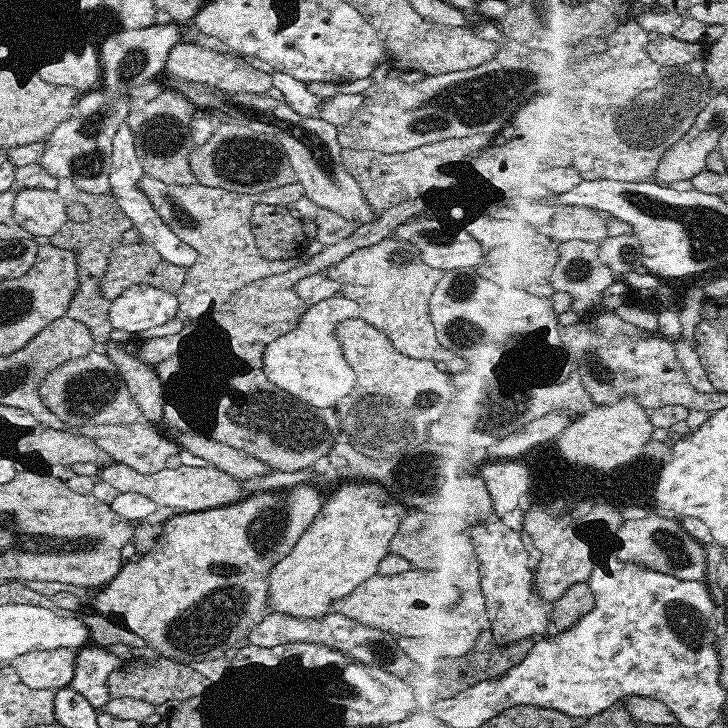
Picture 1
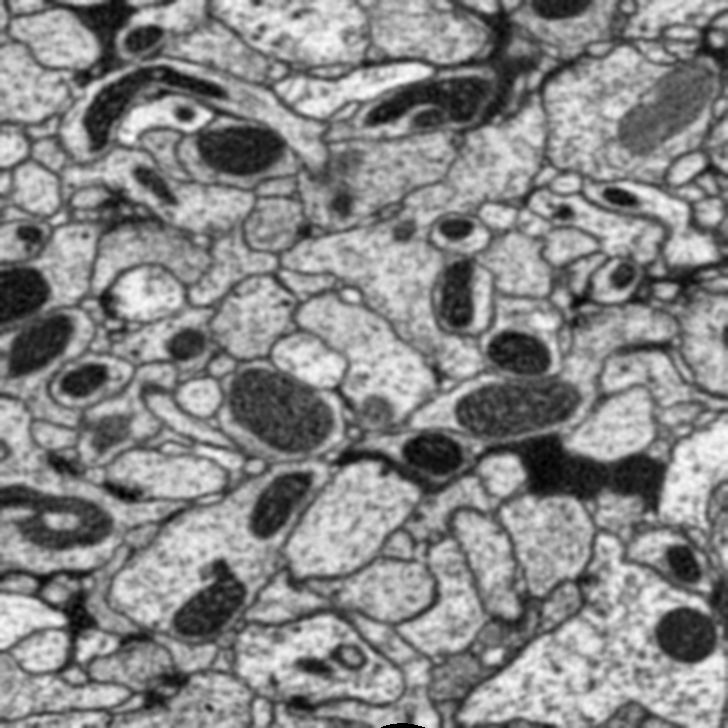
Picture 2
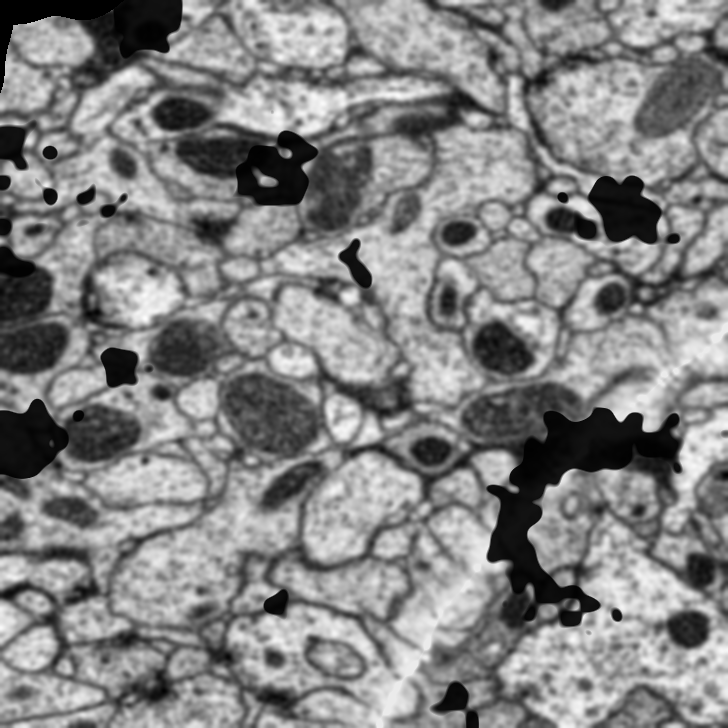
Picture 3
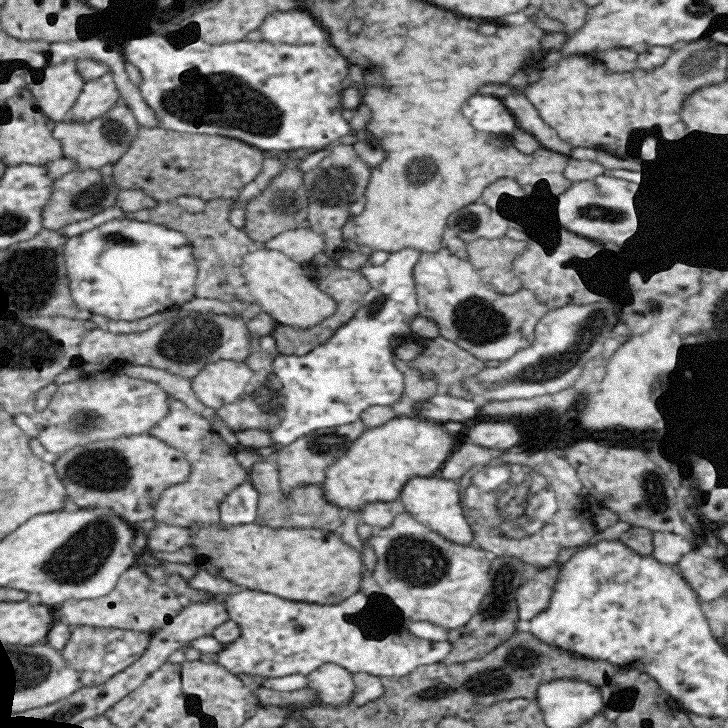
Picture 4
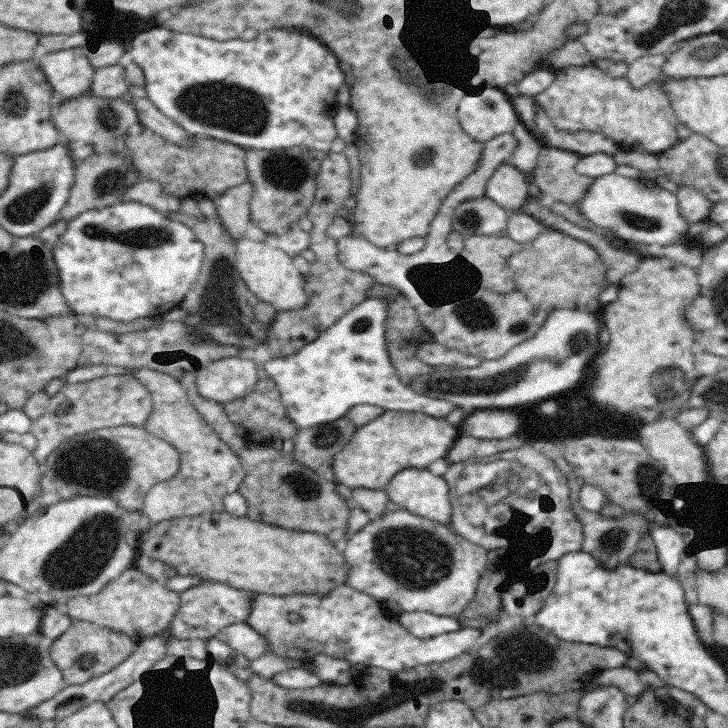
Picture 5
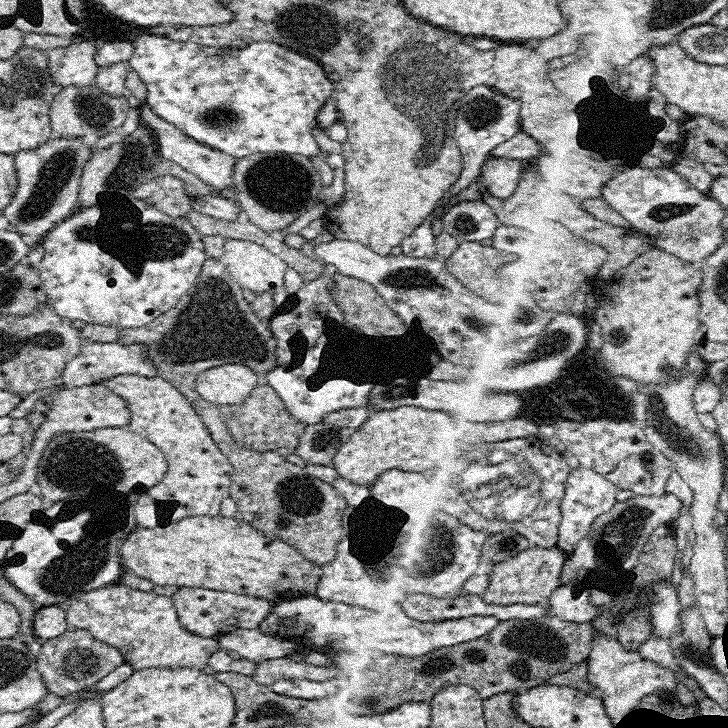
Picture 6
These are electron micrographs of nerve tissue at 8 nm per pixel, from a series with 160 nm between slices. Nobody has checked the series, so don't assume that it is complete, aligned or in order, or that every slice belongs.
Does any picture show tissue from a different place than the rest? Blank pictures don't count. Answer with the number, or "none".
none

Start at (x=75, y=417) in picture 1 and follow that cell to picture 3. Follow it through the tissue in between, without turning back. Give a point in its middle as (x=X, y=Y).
(x=77, y=385)

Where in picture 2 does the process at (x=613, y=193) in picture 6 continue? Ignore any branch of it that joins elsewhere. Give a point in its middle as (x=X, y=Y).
(x=638, y=238)

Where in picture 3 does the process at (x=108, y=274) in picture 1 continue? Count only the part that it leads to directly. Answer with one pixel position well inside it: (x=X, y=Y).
(x=198, y=263)

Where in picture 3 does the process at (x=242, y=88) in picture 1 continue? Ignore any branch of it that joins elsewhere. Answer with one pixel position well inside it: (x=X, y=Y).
(x=213, y=48)

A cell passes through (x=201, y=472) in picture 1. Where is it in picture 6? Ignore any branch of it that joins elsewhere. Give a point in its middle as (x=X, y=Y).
(x=115, y=463)

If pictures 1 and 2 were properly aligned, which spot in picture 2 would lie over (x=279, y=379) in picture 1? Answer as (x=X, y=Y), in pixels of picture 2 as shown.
(x=281, y=370)

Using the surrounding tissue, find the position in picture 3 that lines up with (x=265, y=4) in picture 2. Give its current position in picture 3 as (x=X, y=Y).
(x=260, y=10)

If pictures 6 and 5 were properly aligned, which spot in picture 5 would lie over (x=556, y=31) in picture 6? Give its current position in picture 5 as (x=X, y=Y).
(x=559, y=22)

